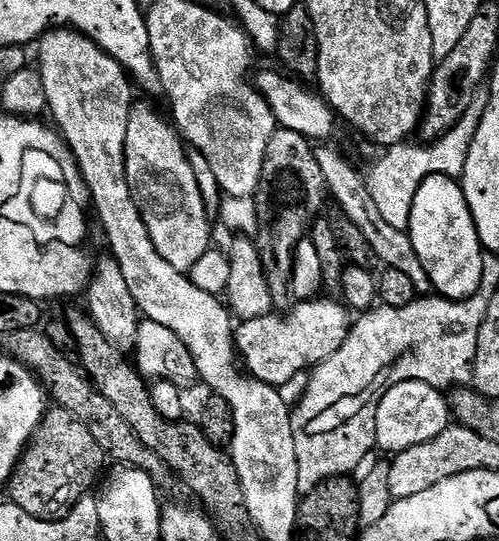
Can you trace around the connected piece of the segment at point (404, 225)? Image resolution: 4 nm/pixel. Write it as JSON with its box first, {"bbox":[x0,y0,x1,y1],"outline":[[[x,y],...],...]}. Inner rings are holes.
{"bbox":[367,99,481,230],"outline":[[[474,99],[469,104],[469,110],[443,136],[425,143],[429,145],[413,145],[414,143],[390,145],[382,152],[385,154],[370,167],[369,173],[367,169],[371,199],[375,199],[375,207],[379,207],[379,215],[383,215],[383,219],[387,219],[391,227],[408,230],[411,207],[415,203],[415,195],[423,179],[431,175],[460,178],[465,170],[469,148],[475,139],[475,131],[481,122],[481,110],[480,102]]]}

